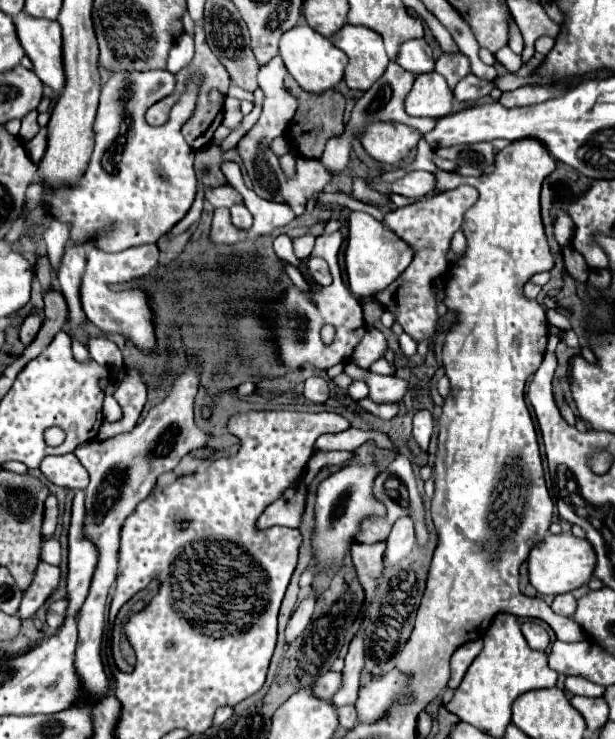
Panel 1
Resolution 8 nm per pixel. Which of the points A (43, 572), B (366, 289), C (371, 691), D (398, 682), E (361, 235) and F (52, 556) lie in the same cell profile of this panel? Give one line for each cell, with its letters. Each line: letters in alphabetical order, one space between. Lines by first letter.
A
B E
C D
F

